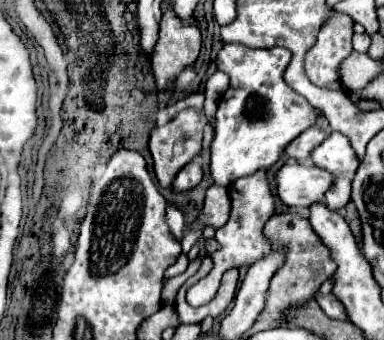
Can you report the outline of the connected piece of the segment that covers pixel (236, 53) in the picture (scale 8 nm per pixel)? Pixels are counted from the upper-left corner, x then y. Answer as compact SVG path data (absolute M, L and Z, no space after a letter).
M226 43L220 49L216 65L230 77L230 87L218 103L214 141L210 145L210 173L216 185L230 187L240 177L272 167L284 147L304 129L312 127L318 113L322 113L284 83L284 71L291 57L291 52L284 47L250 49L240 43Z

